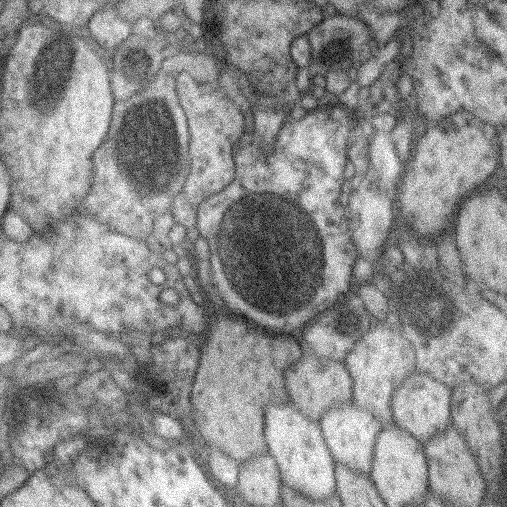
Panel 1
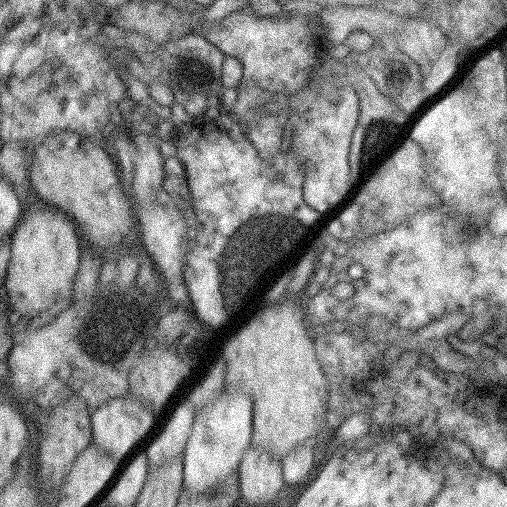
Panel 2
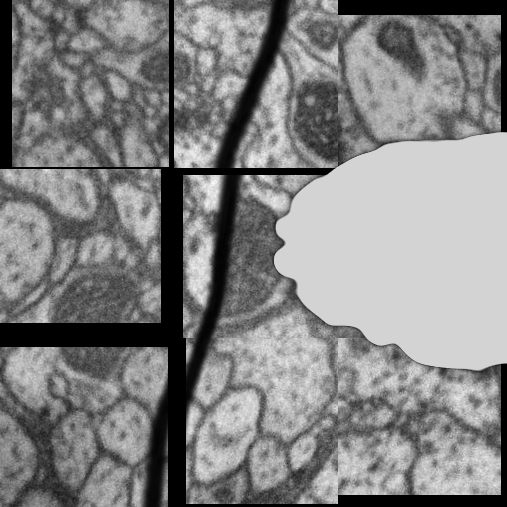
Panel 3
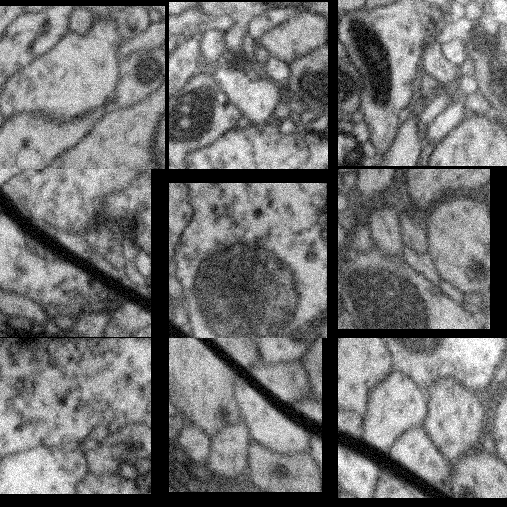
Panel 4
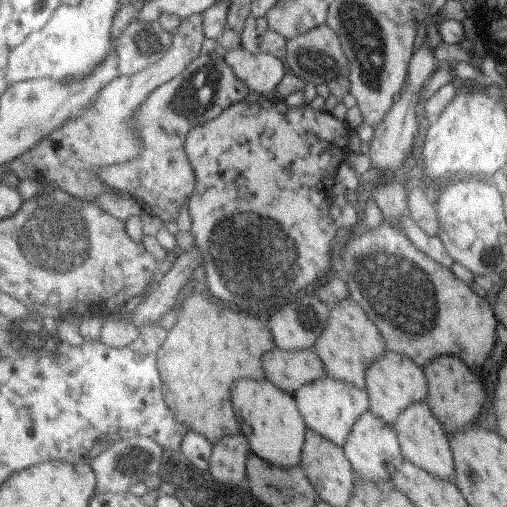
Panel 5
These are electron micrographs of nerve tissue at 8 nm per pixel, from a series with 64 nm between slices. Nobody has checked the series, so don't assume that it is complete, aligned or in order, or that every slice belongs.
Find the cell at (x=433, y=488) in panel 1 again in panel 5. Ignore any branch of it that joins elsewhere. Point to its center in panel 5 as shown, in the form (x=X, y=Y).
(x=422, y=440)

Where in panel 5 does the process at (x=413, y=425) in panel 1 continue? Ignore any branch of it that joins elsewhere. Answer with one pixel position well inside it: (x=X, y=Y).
(x=393, y=383)

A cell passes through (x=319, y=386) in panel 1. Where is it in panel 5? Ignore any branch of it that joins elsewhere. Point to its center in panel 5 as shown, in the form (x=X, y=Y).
(x=290, y=371)

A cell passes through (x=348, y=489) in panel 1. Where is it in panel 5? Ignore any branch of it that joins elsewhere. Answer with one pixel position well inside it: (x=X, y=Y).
(x=326, y=466)

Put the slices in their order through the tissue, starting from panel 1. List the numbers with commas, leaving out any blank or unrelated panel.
1, 2, 3, 4, 5

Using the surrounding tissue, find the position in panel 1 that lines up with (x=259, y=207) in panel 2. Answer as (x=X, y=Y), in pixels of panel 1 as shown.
(x=278, y=186)

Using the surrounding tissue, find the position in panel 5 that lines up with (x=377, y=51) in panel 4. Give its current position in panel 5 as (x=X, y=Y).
(x=366, y=35)

